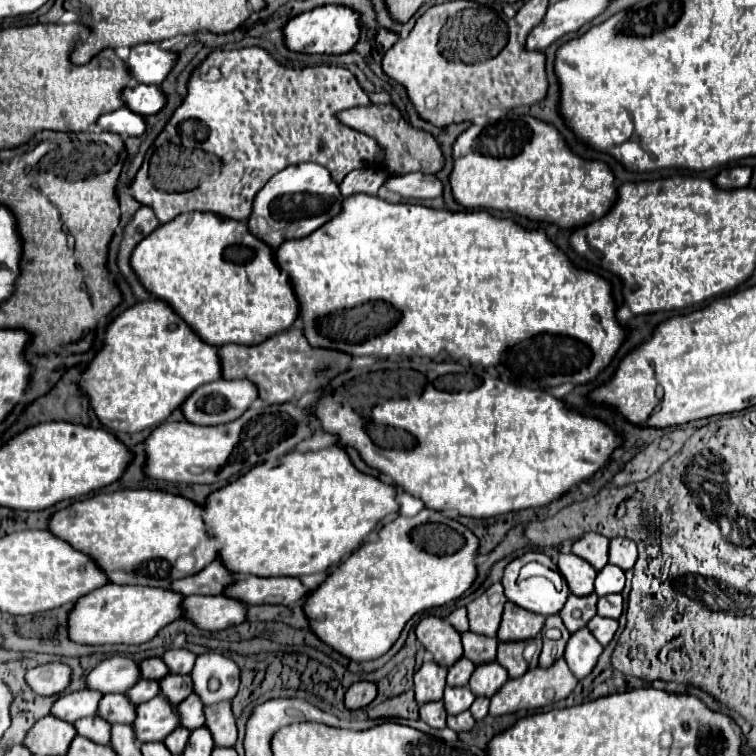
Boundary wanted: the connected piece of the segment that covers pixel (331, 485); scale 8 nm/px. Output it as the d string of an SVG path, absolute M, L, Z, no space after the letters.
M334 444L334 446L328 446L328 448L322 448L322 450L316 450L316 452L288 452L284 454L282 458L278 458L274 464L272 460L270 462L264 462L260 466L254 466L252 470L248 470L242 478L230 482L228 486L224 488L218 488L214 490L208 498L206 498L206 504L204 504L204 522L206 522L206 528L210 530L210 536L214 538L214 542L218 542L218 560L224 562L226 570L234 572L234 574L252 574L252 576L262 576L262 578L268 578L268 576L302 576L302 574L316 574L316 572L326 572L332 564L338 564L342 562L344 556L352 554L354 550L360 548L362 542L368 540L368 534L372 530L376 530L378 522L386 516L386 514L392 514L392 512L398 512L398 504L396 504L396 492L394 492L394 486L390 484L384 484L380 482L378 478L372 478L368 474L362 474L354 468L354 464L350 462L348 454L344 452L342 446Z

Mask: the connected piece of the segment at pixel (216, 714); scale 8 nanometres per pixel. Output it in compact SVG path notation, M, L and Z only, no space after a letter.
M218 702L214 706L204 706L206 728L210 730L214 744L222 748L232 748L236 742L236 722L230 710L230 702Z

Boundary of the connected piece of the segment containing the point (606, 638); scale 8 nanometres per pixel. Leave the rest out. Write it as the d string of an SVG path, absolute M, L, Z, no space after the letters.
M594 616L594 618L588 622L588 630L594 634L594 638L596 638L602 646L606 646L606 644L612 640L616 628L618 628L618 622L612 620L612 618Z

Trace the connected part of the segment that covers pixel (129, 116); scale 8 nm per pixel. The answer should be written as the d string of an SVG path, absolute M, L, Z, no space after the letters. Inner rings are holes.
M118 108L110 114L104 114L102 118L98 118L96 122L100 128L114 132L118 136L140 136L146 128L144 118L140 114L132 114L128 108Z

